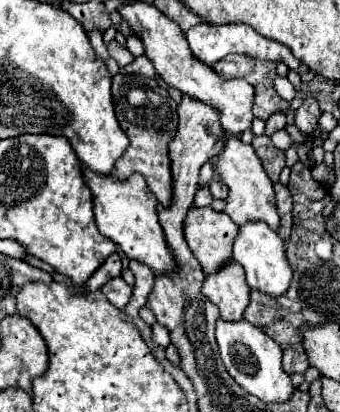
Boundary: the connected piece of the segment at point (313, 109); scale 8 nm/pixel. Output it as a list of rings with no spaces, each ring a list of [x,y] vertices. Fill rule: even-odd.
[[[309,95],[309,97],[303,101],[303,105],[297,109],[297,113],[295,113],[295,125],[297,125],[303,133],[311,135],[313,129],[317,127],[319,117],[321,117],[319,103],[317,103],[317,99],[315,99],[313,95]]]

